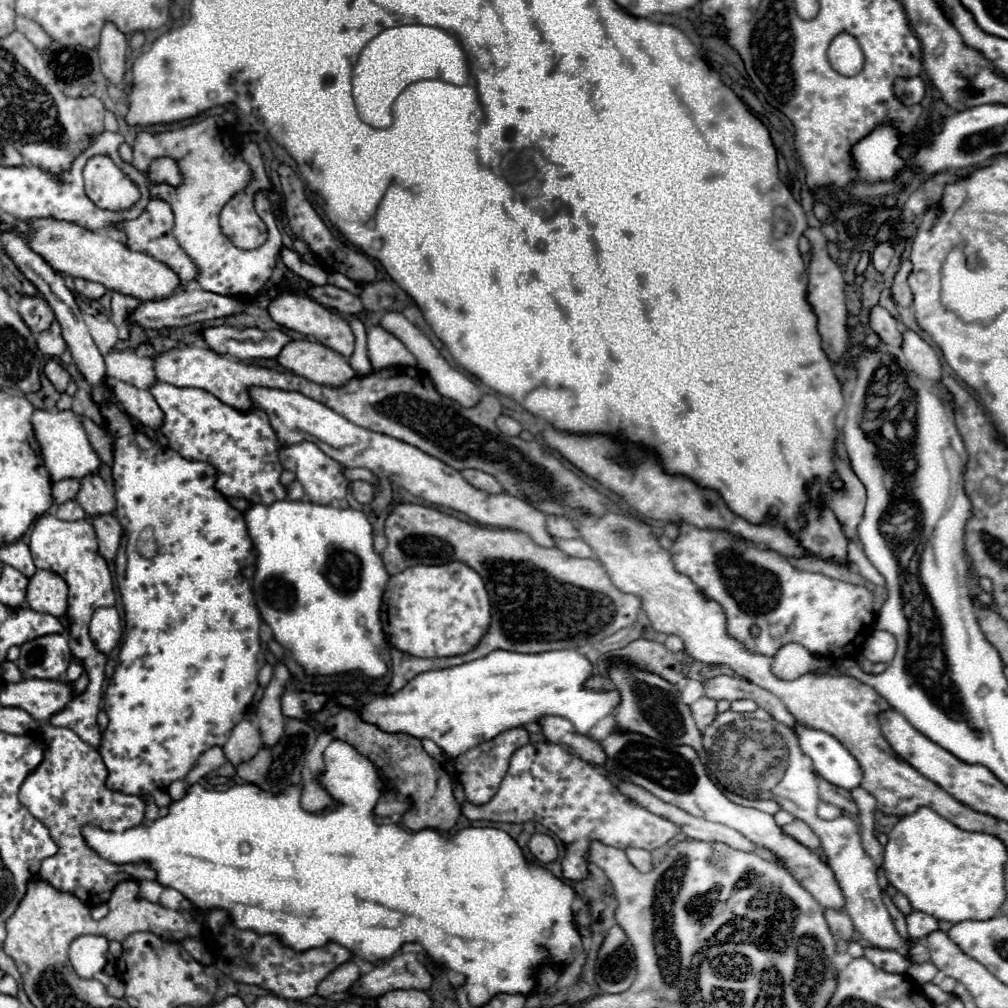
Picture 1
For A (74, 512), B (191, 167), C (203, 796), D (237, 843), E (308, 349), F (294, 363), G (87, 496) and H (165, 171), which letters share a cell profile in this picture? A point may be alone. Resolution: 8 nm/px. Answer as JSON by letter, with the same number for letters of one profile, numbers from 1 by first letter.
{"A":1,"B":2,"C":3,"D":3,"E":4,"F":4,"G":5,"H":6}

